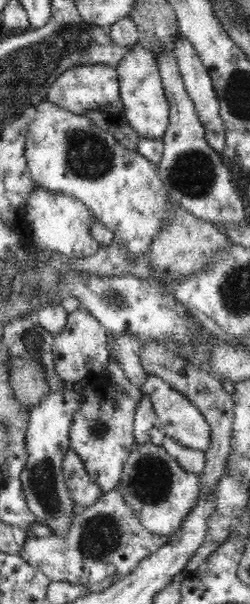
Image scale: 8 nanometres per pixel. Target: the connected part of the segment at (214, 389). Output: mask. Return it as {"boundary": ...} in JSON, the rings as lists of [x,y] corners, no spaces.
{"boundary":[[[148,339],[143,341],[141,351],[141,364],[148,374],[161,377],[173,388],[181,391],[196,407],[203,413],[206,422],[211,429],[211,446],[205,451],[205,468],[202,475],[199,475],[201,490],[204,492],[216,491],[219,479],[227,467],[227,457],[231,452],[233,439],[233,395],[228,393],[222,382],[210,375],[207,371],[200,369],[190,363],[187,359],[174,355],[165,350],[165,347],[158,340]]]}

